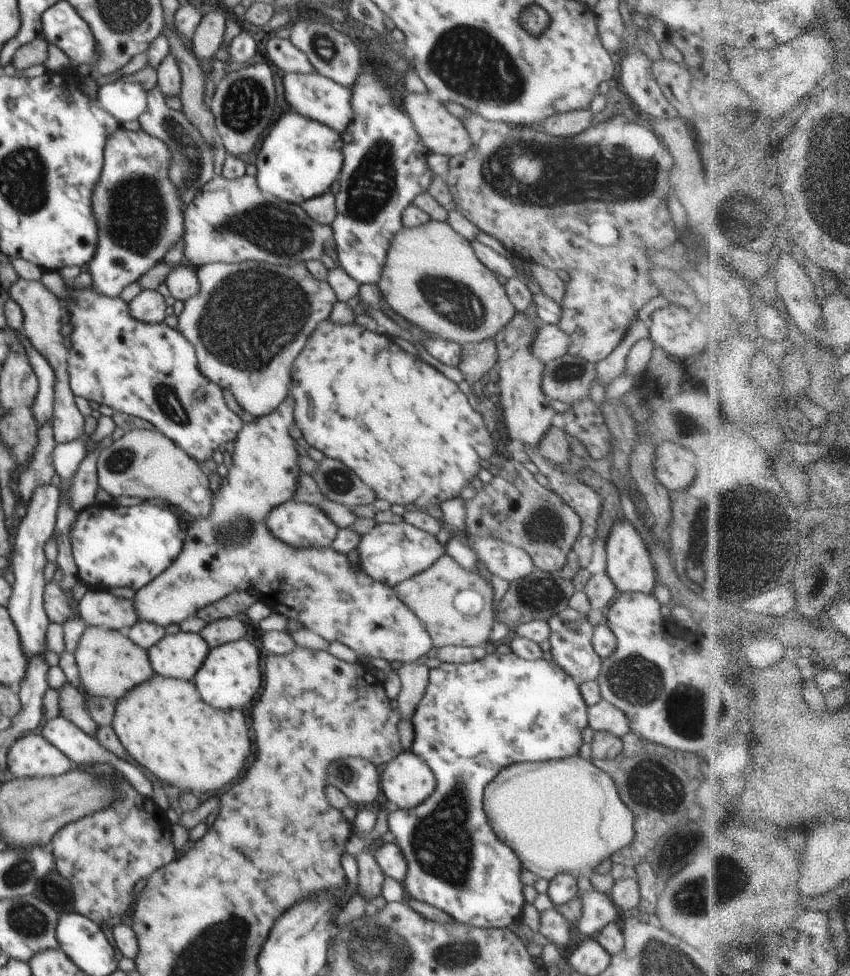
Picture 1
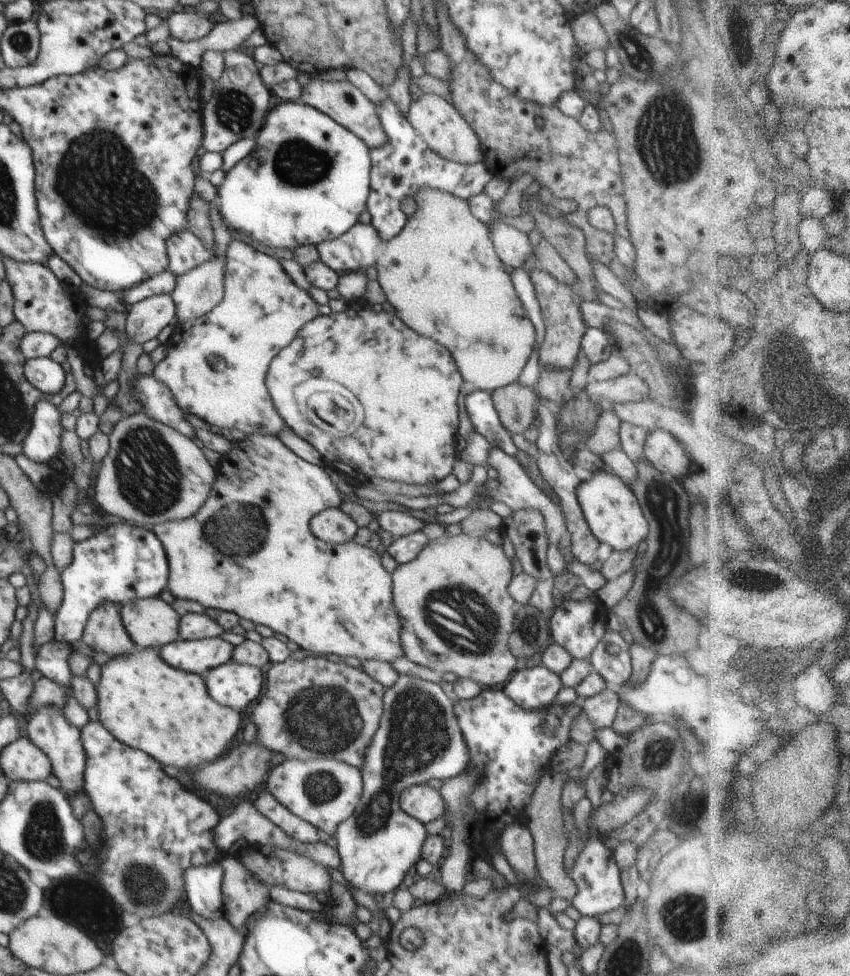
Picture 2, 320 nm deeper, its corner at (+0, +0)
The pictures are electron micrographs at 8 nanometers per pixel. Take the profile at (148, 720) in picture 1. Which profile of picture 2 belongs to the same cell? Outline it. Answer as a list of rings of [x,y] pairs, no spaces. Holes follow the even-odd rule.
[[[153,648],[132,651],[129,655],[112,657],[101,666],[100,682],[97,683],[97,710],[99,722],[112,736],[132,748],[144,750],[162,766],[174,766],[188,770],[204,762],[214,762],[232,744],[236,732],[240,730],[243,714],[233,708],[226,708],[214,702],[205,685],[205,680],[197,674],[166,666],[167,662]]]

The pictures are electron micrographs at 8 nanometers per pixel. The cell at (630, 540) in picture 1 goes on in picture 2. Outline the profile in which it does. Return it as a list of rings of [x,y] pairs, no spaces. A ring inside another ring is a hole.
[[[594,469],[592,478],[581,481],[575,493],[592,534],[600,543],[609,544],[614,551],[643,547],[649,533],[649,522],[633,490],[611,469]]]

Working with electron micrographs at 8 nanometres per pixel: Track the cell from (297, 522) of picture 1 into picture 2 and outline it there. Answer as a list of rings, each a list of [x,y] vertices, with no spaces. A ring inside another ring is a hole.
[[[339,506],[328,507],[309,522],[310,532],[332,546],[352,541],[359,527]]]

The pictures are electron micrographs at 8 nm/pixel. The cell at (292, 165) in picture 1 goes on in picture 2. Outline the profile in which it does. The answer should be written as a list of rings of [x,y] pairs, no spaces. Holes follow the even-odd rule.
[[[275,101],[266,114],[266,125],[256,138],[256,148],[237,162],[226,172],[224,182],[217,188],[216,204],[219,206],[221,216],[226,220],[229,228],[238,232],[242,238],[250,242],[251,247],[256,249],[256,244],[266,248],[289,248],[295,249],[299,246],[319,245],[326,241],[334,241],[342,238],[344,232],[348,232],[361,218],[362,212],[368,209],[367,197],[369,196],[371,156],[369,148],[353,132],[347,131],[341,124],[335,123],[326,113],[317,108],[303,103],[302,101],[279,102]]]

